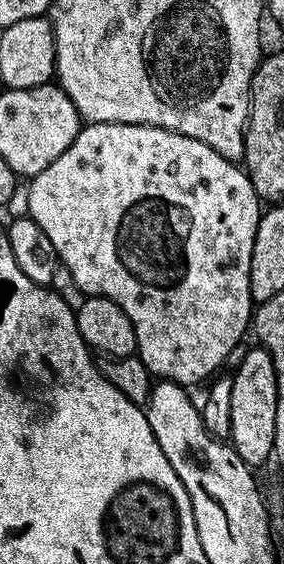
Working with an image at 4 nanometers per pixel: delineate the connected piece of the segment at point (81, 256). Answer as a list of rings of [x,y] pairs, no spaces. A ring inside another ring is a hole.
[[[98,121],[96,123],[86,124],[77,132],[77,138],[71,143],[71,147],[67,147],[67,151],[63,151],[63,155],[59,155],[59,159],[55,159],[55,163],[51,163],[51,167],[43,167],[43,171],[39,171],[39,175],[35,175],[28,182],[27,192],[29,194],[29,211],[28,216],[35,223],[39,223],[39,227],[43,227],[47,239],[51,239],[51,244],[55,246],[58,262],[66,269],[71,271],[71,276],[75,279],[78,287],[90,297],[106,297],[111,299],[119,307],[123,307],[123,315],[127,315],[127,319],[131,319],[131,323],[135,327],[135,335],[137,336],[137,353],[143,364],[146,365],[150,374],[154,378],[173,381],[177,385],[186,387],[194,387],[200,381],[208,382],[210,378],[218,372],[217,369],[229,356],[233,353],[233,348],[241,341],[245,329],[250,328],[251,314],[254,312],[255,304],[251,295],[251,255],[252,248],[255,245],[256,229],[259,227],[260,219],[263,212],[263,202],[258,197],[255,187],[251,183],[248,172],[238,162],[228,161],[223,155],[219,155],[219,151],[211,151],[211,147],[207,147],[207,143],[199,143],[199,139],[191,139],[187,135],[179,135],[175,131],[167,131],[160,129],[154,125],[121,125],[119,122],[107,123],[106,121]]]

